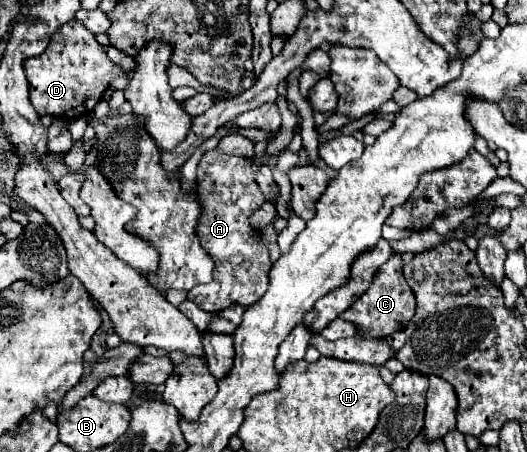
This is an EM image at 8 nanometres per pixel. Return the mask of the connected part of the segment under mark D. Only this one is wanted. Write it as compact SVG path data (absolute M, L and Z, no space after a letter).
M77 20L63 24L53 36L47 50L41 56L29 58L25 62L31 104L39 114L53 118L77 120L93 112L95 104L101 100L103 92L109 88L109 82L115 76L123 74L119 64L113 64L103 46L97 44L95 34L81 26Z

